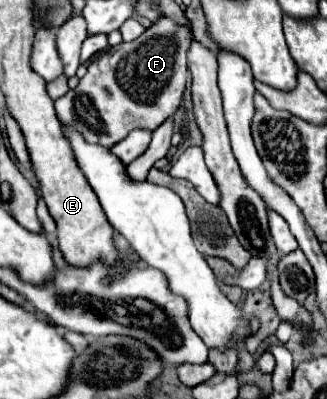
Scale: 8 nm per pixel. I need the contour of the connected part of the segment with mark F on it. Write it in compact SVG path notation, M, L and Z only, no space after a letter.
M159 18L137 40L123 42L99 54L99 58L89 64L79 86L55 102L59 122L79 130L87 142L107 148L121 142L131 130L141 128L153 132L161 122L169 120L181 104L187 86L189 40L191 34L185 26L169 18Z

